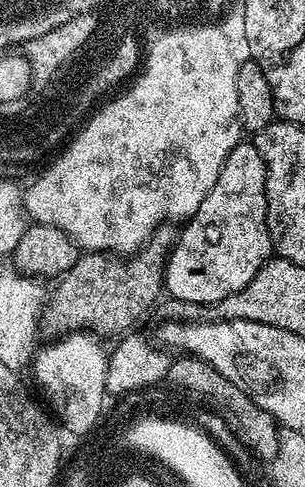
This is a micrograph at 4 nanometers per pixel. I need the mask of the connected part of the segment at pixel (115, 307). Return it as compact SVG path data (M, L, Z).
M161 222L147 242L130 256L106 252L83 252L79 259L54 283L55 291L46 295L39 330L44 339L54 340L72 332L90 332L95 336L127 332L131 326L164 293L163 271L167 257L179 239L180 227Z

